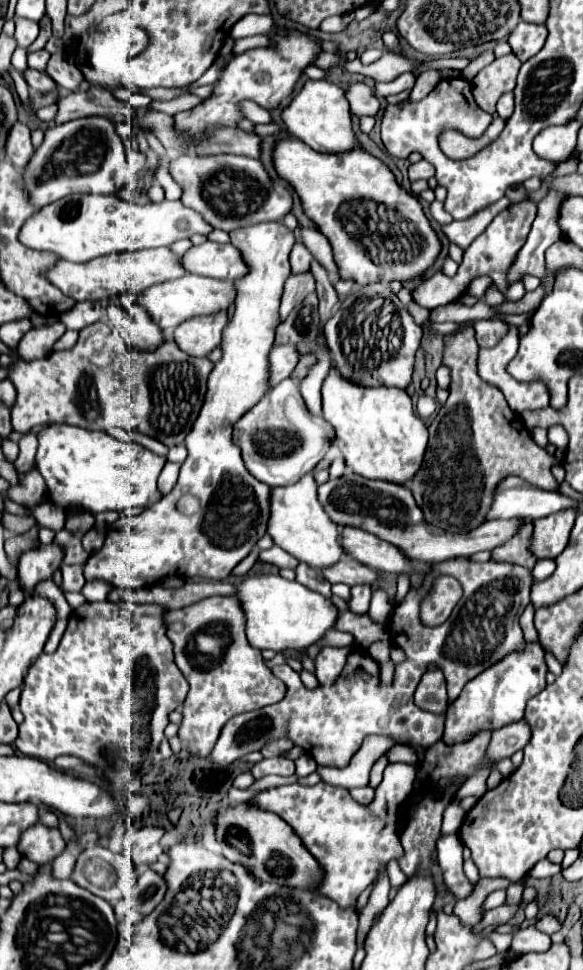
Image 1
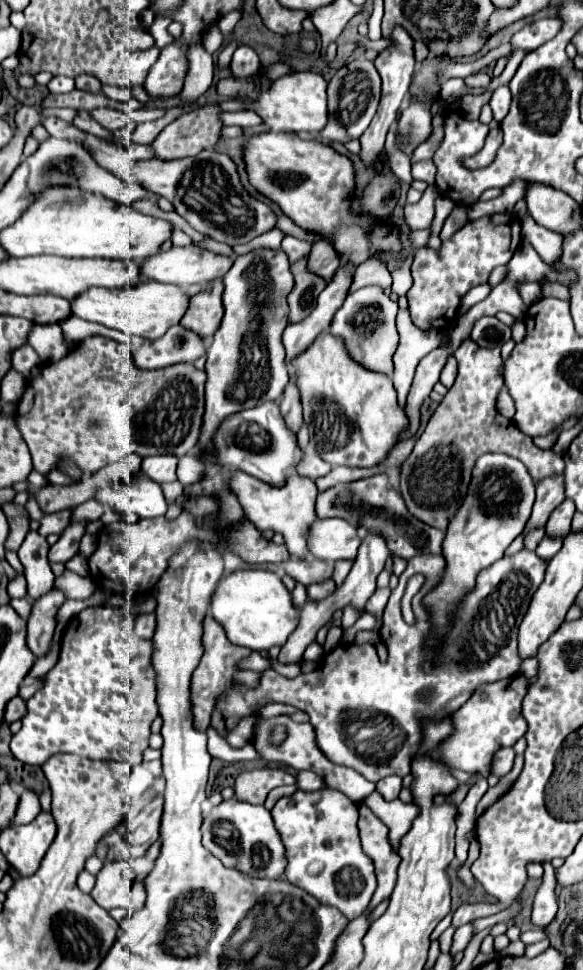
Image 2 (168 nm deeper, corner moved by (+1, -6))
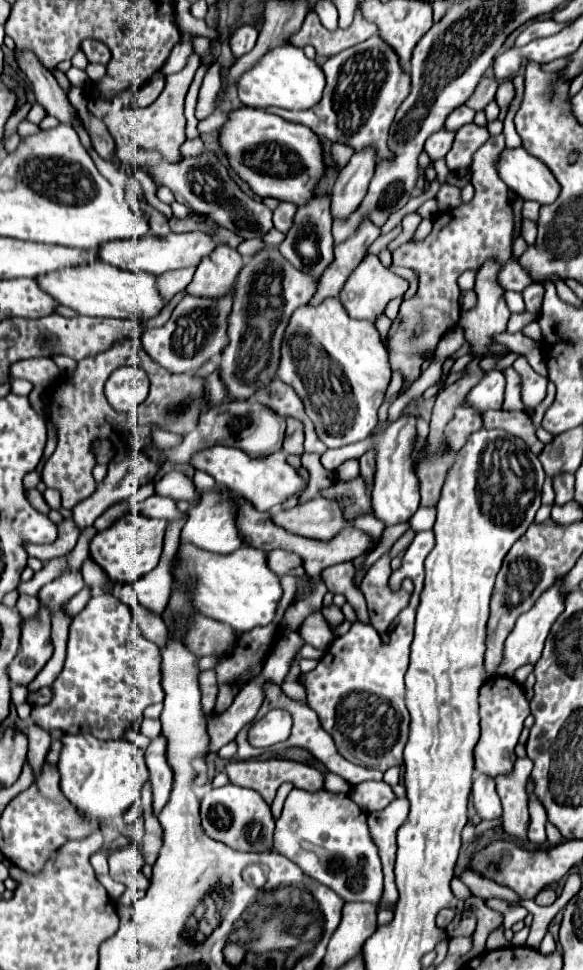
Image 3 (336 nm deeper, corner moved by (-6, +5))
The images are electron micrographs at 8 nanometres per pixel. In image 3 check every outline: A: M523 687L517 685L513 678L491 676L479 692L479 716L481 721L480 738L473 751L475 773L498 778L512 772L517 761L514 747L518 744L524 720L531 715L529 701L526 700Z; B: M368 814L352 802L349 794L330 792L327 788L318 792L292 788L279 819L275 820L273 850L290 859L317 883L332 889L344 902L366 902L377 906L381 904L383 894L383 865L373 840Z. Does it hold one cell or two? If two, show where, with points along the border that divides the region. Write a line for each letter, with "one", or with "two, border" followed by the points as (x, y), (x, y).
A: one
B: one

